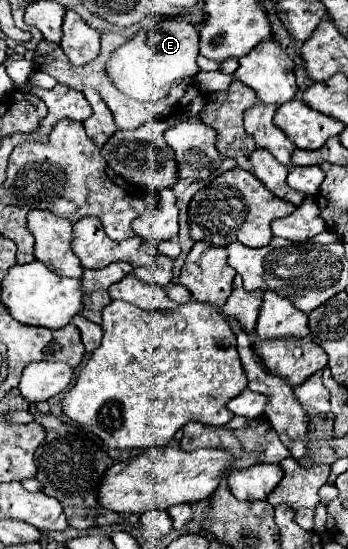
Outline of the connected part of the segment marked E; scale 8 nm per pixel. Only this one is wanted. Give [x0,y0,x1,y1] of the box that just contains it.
[107,19,199,103]

